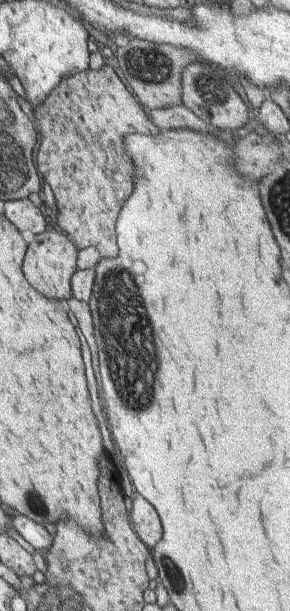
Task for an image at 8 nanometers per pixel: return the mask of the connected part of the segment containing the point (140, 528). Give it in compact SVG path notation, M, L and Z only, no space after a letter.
M135 494L133 498L130 520L135 533L147 547L152 549L160 542L160 538L162 538L160 518L154 507L144 498L140 498L138 494Z

